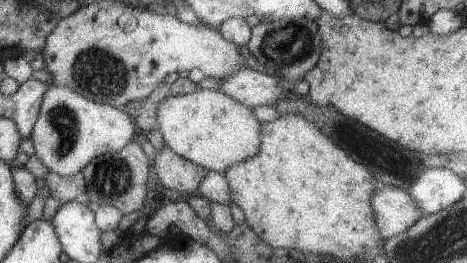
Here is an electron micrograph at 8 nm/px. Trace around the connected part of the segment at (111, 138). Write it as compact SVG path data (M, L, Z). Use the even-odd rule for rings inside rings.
M51 84L43 94L29 138L33 145L34 155L47 167L49 172L69 177L79 172L86 163L89 163L90 159L123 149L132 141L135 133L138 133L135 124L120 107L114 108L85 99L85 97L73 93L68 87Z

